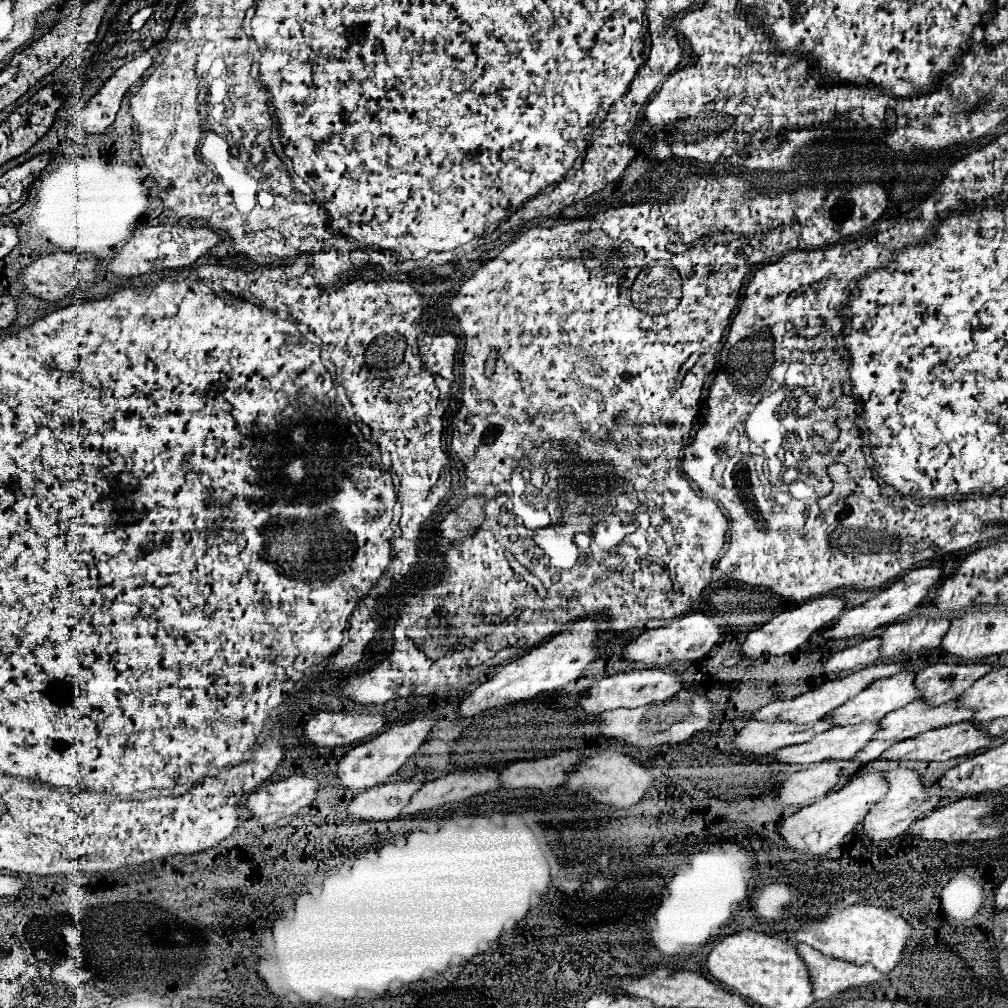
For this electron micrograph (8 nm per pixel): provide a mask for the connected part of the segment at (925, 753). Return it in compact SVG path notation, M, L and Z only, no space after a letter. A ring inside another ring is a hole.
M956 723L948 727L940 727L936 731L926 731L924 735L916 735L916 739L906 739L900 743L894 743L890 749L886 749L878 759L890 759L890 761L948 761L954 757L972 755L974 751L988 747L992 741L988 741L988 735L980 735L972 723Z

